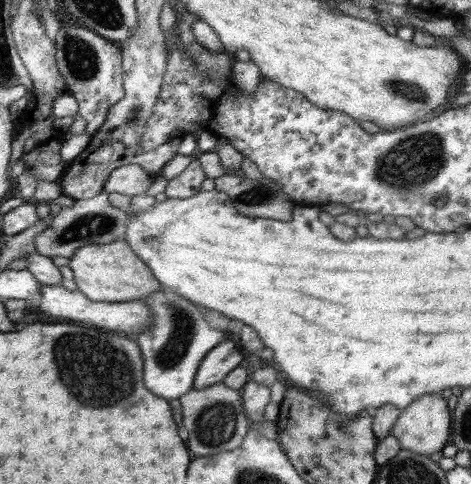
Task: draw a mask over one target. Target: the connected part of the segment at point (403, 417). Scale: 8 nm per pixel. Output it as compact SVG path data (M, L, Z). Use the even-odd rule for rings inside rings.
M428 394L421 396L410 406L401 409L391 434L397 439L402 449L414 453L429 455L442 451L442 448L450 440L452 402L446 401L441 394Z

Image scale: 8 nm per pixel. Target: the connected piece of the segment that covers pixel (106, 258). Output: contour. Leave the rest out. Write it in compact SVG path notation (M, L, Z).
M120 239L110 244L81 246L75 250L69 265L74 273L77 290L95 302L129 302L146 299L162 286L148 265Z

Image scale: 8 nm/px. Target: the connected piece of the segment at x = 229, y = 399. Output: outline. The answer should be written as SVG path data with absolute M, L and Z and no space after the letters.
M222 382L202 390L190 389L180 396L180 406L182 406L182 422L184 428L188 430L188 448L196 456L234 450L240 446L250 430L240 391Z

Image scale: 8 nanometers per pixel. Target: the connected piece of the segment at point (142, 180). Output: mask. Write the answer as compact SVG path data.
M130 164L115 168L110 173L103 189L110 192L119 192L128 196L144 194L154 182L156 176L148 174L141 166Z

